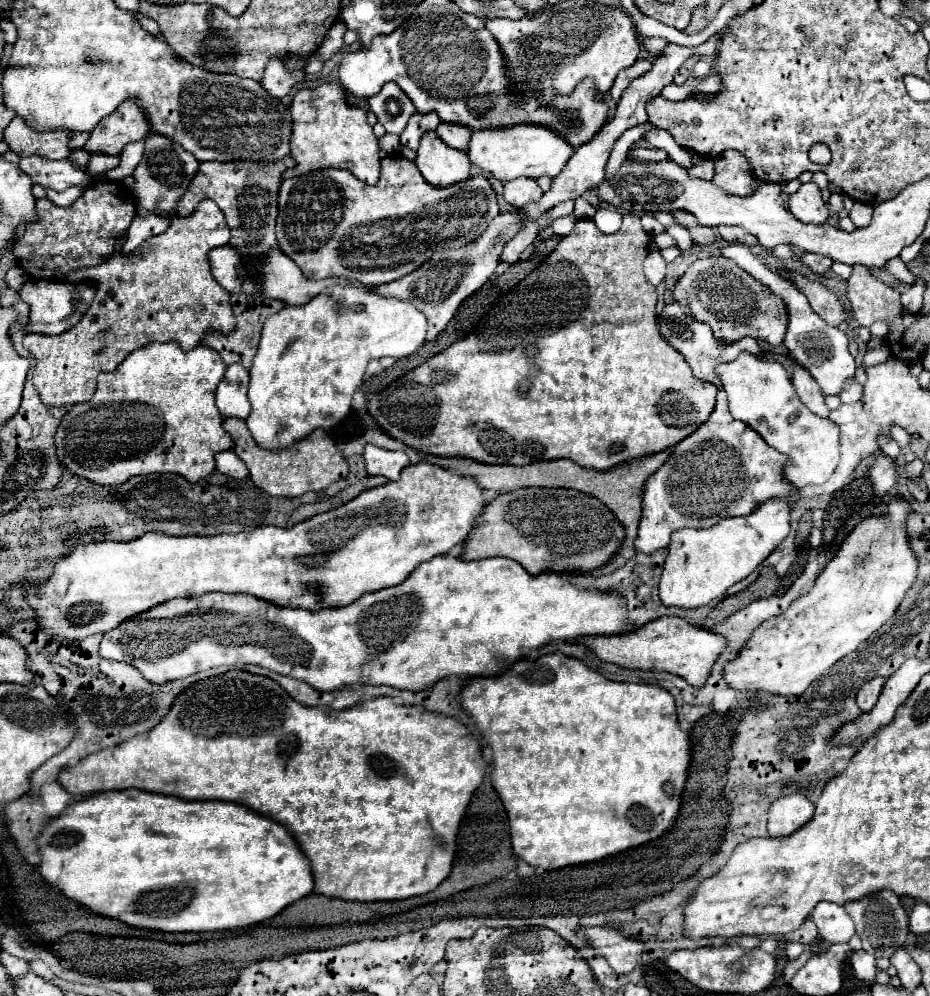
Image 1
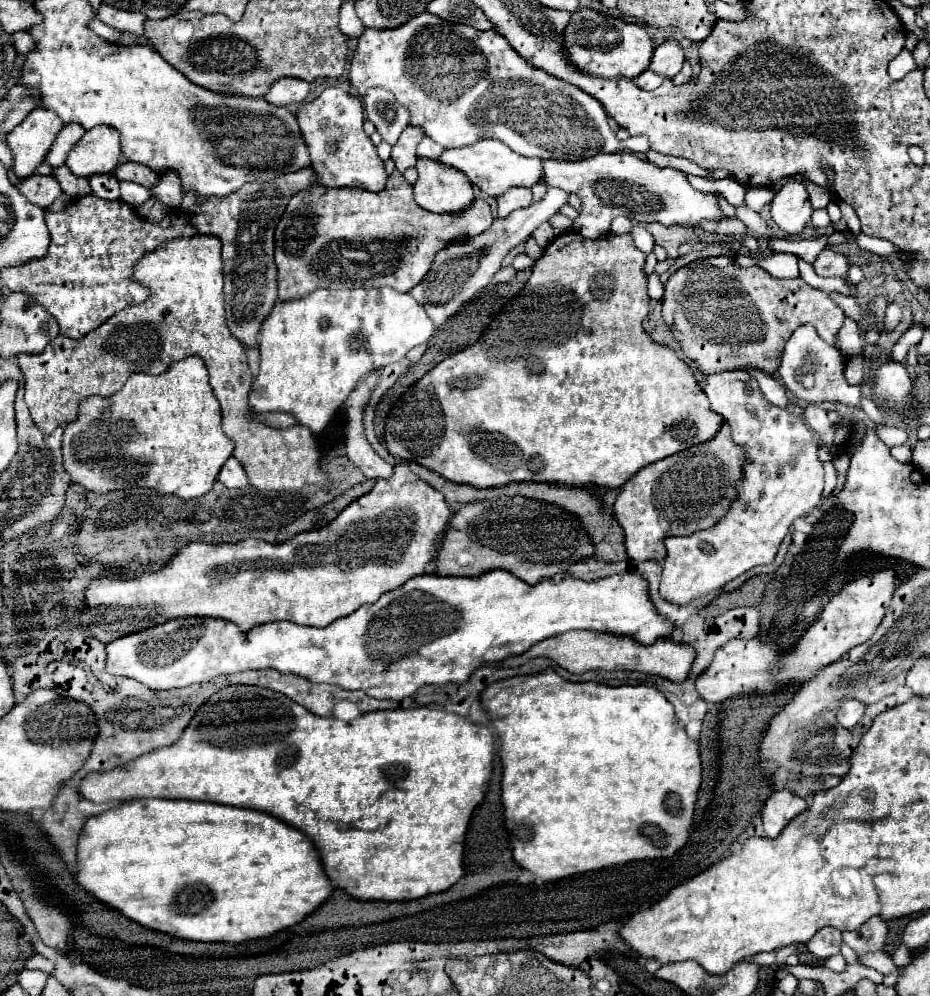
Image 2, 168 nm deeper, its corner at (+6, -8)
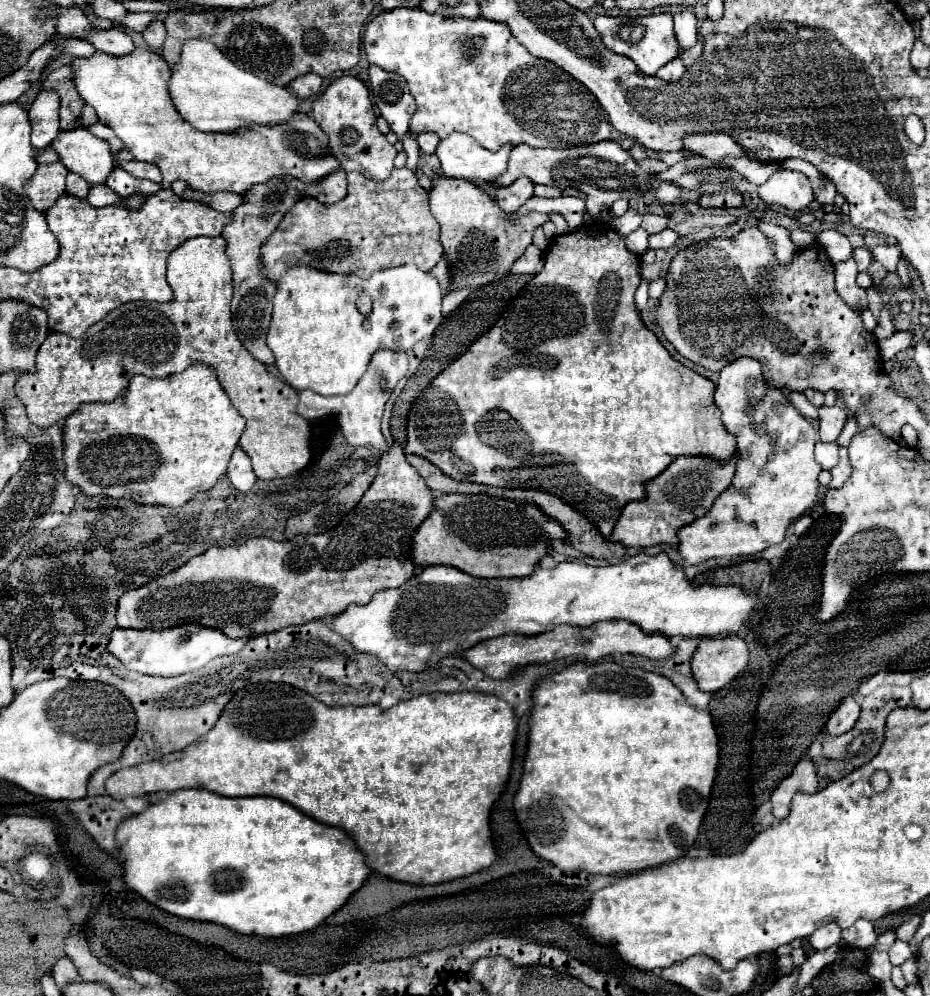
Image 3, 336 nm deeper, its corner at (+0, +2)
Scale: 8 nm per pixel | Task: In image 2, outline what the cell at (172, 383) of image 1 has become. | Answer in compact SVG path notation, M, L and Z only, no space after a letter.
M198 356L176 362L160 376L132 374L128 382L108 398L84 398L80 402L78 420L66 424L62 442L64 470L70 474L70 480L94 494L126 488L128 478L134 478L134 484L138 486L158 490L164 496L178 496L182 500L204 496L234 450L234 440L226 438L222 430L222 410L208 382L208 368Z

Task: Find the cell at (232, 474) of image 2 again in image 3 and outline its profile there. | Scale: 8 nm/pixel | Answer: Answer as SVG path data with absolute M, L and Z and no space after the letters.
M236 448L232 454L232 460L228 464L228 478L234 484L234 488L238 488L240 492L248 492L254 482L256 482L256 474L252 470L250 458L242 448Z

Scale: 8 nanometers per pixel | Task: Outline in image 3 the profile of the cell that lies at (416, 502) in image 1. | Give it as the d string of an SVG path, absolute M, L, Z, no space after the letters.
M394 444L378 462L378 474L344 520L324 534L300 534L292 540L276 542L266 536L248 538L240 546L210 546L204 554L190 558L178 570L158 576L140 588L126 590L116 608L118 628L170 628L180 622L200 622L210 628L218 628L230 638L242 638L264 632L276 632L286 626L300 626L316 618L336 616L350 604L368 604L372 594L386 588L398 588L410 580L416 572L412 560L412 536L418 526L434 510L434 494L426 486L424 478L410 466L402 454L402 448Z

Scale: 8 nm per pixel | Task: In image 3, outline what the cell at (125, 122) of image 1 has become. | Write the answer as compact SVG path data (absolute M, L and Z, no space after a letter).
M82 126L60 134L54 142L54 150L60 156L60 162L70 172L80 174L90 186L96 182L104 184L114 168L110 144Z

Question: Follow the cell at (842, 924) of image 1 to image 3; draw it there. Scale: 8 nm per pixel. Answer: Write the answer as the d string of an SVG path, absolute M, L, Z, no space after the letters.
M828 922L826 926L818 928L808 940L814 950L826 950L842 940L842 928L836 922Z

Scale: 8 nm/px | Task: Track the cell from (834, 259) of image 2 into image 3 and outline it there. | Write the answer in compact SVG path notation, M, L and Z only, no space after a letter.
M854 248L852 250L852 258L856 260L860 272L864 272L870 266L870 262L872 262L872 254L866 248Z

